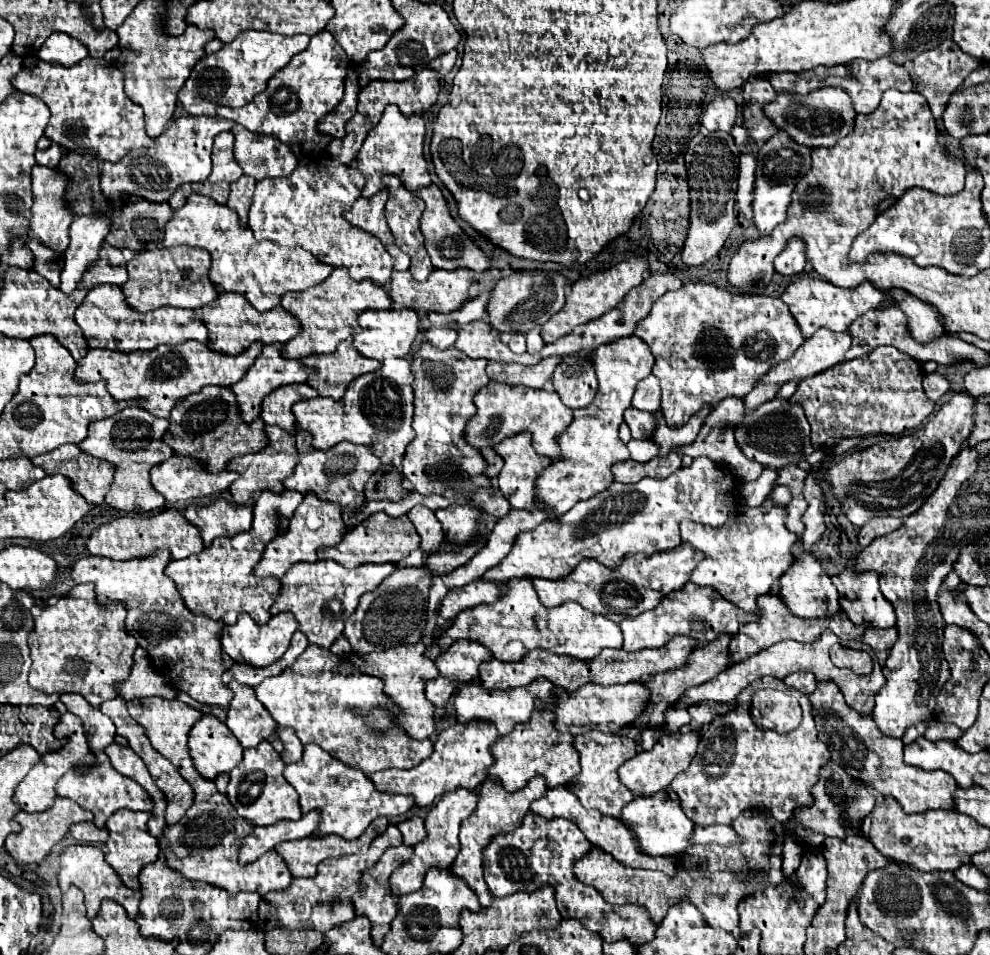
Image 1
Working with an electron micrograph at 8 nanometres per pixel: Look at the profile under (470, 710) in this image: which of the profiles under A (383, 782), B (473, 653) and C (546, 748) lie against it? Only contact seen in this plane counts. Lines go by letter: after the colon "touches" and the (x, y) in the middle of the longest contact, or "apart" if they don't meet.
A: touches (481, 720)
B: touches (465, 684)
C: touches (519, 723)

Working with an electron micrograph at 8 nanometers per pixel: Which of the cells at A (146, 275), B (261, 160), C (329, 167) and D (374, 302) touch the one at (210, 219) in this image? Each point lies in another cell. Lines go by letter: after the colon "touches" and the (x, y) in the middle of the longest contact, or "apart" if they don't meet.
A: touches (204, 250)
B: apart
C: touches (289, 247)
D: touches (305, 288)

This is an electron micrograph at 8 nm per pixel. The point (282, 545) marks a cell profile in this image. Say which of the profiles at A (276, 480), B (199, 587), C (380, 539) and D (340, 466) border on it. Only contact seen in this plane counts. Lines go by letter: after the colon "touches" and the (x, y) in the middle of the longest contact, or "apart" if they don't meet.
A: apart
B: touches (260, 559)
C: touches (330, 546)
D: touches (322, 499)

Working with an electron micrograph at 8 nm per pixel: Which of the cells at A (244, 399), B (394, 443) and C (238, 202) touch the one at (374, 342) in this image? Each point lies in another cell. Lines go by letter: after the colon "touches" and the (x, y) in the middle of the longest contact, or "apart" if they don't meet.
A: apart
B: touches (392, 356)
C: apart

